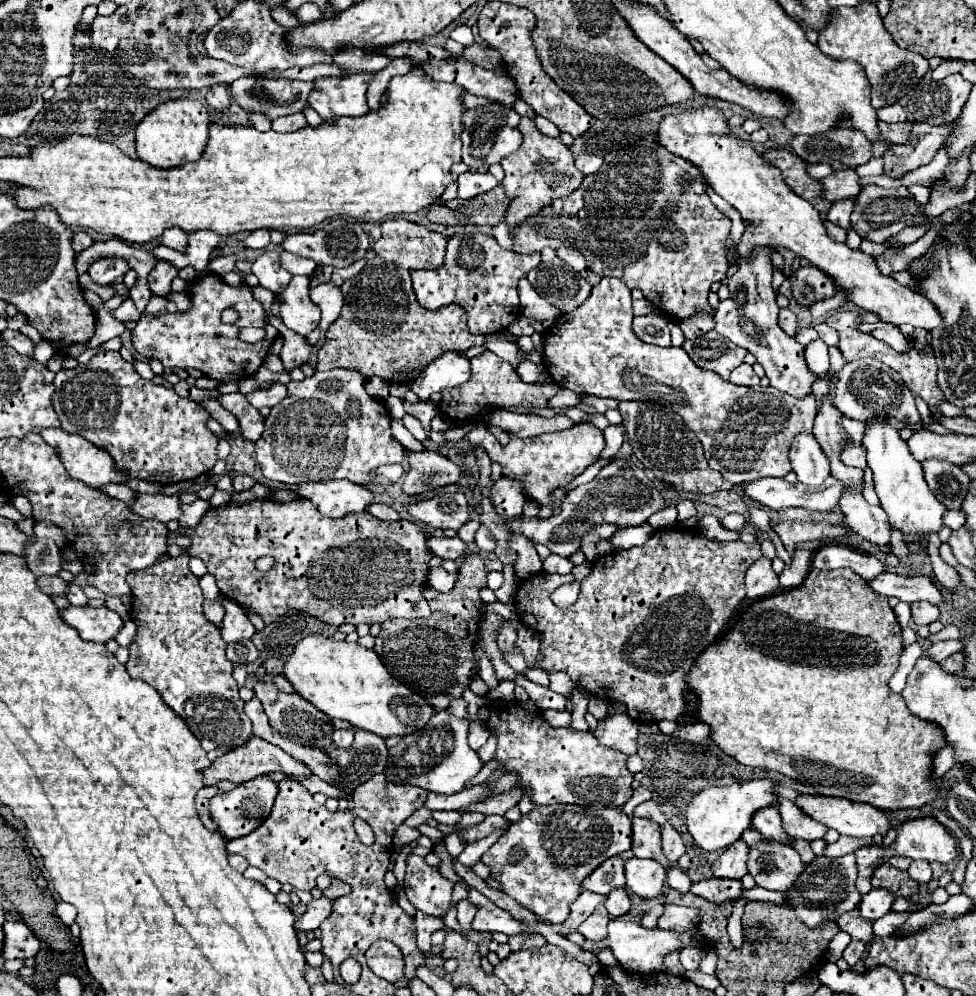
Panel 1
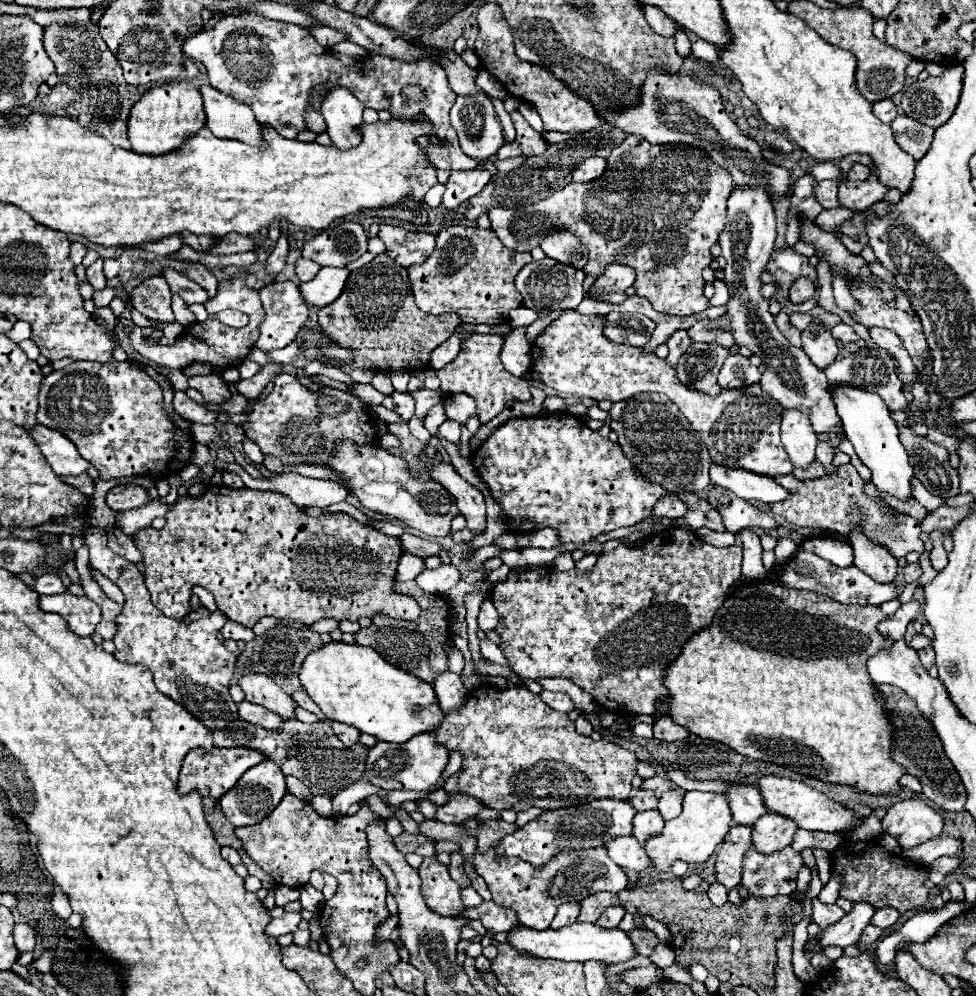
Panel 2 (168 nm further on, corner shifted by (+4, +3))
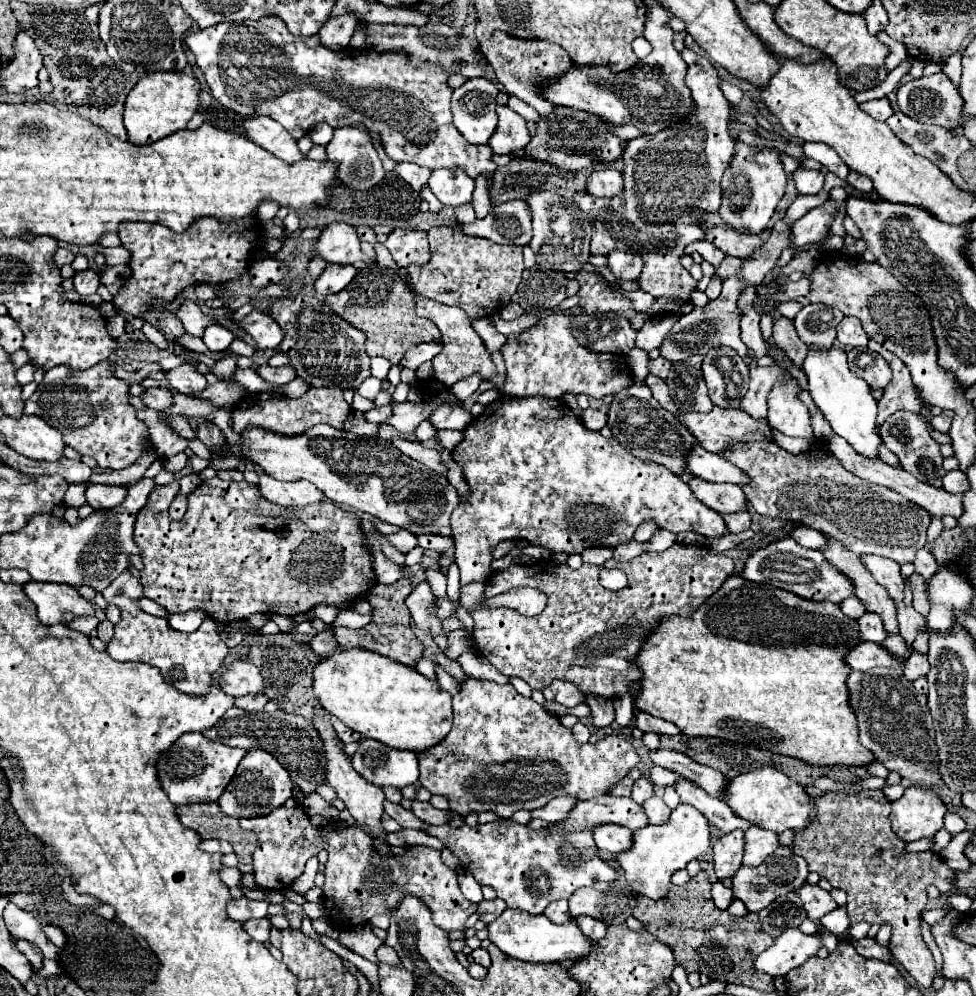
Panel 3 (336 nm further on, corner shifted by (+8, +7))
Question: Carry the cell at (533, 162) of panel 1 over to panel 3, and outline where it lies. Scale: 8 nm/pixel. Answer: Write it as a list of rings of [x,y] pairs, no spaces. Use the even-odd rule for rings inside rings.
[[[507,105],[497,107],[499,115],[499,125],[495,129],[495,135],[491,135],[489,145],[493,147],[493,153],[513,153],[519,147],[525,147],[531,137],[527,131],[527,121],[511,111]]]

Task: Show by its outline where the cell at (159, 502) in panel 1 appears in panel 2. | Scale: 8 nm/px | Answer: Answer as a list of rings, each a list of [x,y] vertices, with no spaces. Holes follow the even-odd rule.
[[[115,485],[109,493],[107,493],[107,505],[113,511],[123,511],[123,509],[137,509],[143,505],[149,505],[151,499],[147,495],[147,489],[139,487],[139,485]]]

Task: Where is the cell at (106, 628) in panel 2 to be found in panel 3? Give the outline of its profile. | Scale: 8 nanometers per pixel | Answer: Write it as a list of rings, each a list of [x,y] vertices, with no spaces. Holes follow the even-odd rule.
[[[89,615],[89,617],[75,617],[75,619],[71,619],[67,623],[67,627],[71,627],[73,631],[79,631],[83,635],[89,635],[97,625],[99,625],[99,621],[93,615]]]

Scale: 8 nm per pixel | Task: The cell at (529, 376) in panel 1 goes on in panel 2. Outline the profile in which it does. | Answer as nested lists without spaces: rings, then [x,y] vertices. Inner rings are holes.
[[[525,329],[511,331],[507,345],[503,345],[501,361],[511,375],[523,377],[531,367],[531,345],[525,339]]]

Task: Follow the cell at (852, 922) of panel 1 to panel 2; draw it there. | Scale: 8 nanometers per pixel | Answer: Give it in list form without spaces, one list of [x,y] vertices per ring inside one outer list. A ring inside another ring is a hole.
[[[819,899],[813,901],[813,921],[821,927],[827,929],[829,925],[835,925],[837,921],[841,921],[845,915],[845,911],[839,905],[825,905]]]

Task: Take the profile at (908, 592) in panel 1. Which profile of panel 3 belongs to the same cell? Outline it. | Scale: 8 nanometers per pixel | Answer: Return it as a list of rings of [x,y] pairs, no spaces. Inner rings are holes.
[[[791,537],[773,541],[767,547],[761,547],[757,551],[753,551],[749,555],[741,575],[747,581],[767,583],[767,585],[785,589],[785,591],[795,593],[795,595],[799,595],[803,599],[809,599],[809,601],[839,603],[839,601],[851,597],[851,581],[845,575],[839,575],[839,571],[833,571],[833,567],[825,563],[825,559],[819,551],[801,547]]]

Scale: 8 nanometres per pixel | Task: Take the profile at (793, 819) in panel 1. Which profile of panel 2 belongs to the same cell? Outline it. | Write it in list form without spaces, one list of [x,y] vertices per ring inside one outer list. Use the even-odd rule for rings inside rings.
[[[769,811],[753,825],[753,845],[757,851],[773,853],[781,847],[787,847],[797,829],[799,827],[793,823],[793,819]]]

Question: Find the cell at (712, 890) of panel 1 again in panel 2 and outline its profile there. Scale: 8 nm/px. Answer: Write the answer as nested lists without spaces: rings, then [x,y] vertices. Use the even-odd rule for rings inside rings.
[[[717,881],[711,883],[711,887],[709,887],[709,899],[713,905],[723,905],[727,901],[727,893],[729,893],[729,889]]]

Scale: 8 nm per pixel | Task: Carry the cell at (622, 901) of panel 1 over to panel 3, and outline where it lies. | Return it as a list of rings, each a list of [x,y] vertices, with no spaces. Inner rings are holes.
[[[587,915],[575,919],[577,921],[577,927],[581,929],[581,933],[587,937],[587,939],[593,939],[593,941],[599,941],[603,939],[605,931],[607,931],[607,923],[599,921],[599,919],[591,919]]]

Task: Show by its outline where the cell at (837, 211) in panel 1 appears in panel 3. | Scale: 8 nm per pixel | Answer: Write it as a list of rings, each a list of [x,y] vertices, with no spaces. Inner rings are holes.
[[[797,169],[793,173],[795,187],[801,195],[817,195],[823,189],[825,173],[823,171],[811,171],[811,169]]]

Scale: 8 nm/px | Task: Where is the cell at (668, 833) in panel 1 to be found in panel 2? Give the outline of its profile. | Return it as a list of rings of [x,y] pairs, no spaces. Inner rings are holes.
[[[677,789],[665,791],[661,795],[661,799],[659,799],[659,813],[661,813],[661,817],[665,821],[677,817],[677,813],[681,811],[681,801],[683,801],[683,795]]]

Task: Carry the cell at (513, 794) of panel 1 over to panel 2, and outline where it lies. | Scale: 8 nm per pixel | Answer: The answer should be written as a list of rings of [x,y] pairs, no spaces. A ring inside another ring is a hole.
[[[455,793],[445,805],[441,805],[437,809],[435,819],[443,821],[443,823],[463,823],[463,821],[475,817],[477,813],[481,813],[483,809],[485,809],[485,805],[479,803],[479,799],[475,799],[471,795]]]

